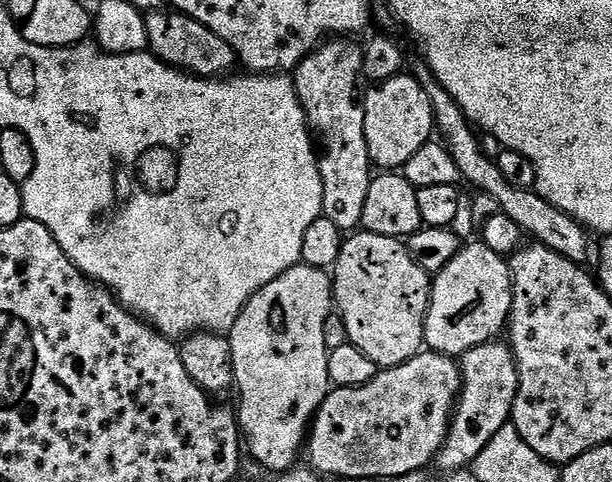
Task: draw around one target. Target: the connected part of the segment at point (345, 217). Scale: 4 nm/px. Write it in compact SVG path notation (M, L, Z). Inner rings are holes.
M330 38L318 45L314 51L309 52L303 60L300 61L298 67L292 73L294 81L294 95L300 98L300 106L306 115L306 123L310 126L311 133L322 135L322 144L320 140L321 155L318 158L318 169L320 170L320 178L322 179L322 215L328 218L328 222L332 222L338 227L342 233L350 234L361 225L364 218L364 201L368 199L368 186L372 179L372 161L370 159L370 151L368 150L368 138L364 134L364 110L366 109L366 102L364 99L364 77L362 71L364 70L364 58L362 57L363 45L353 44L353 39L350 38Z

